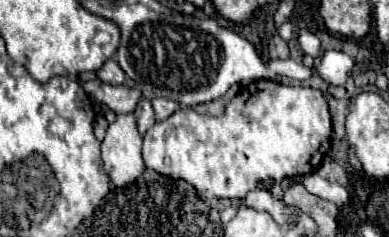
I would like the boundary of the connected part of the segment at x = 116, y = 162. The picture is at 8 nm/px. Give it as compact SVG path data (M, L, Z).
M132 112L118 114L116 120L108 126L106 138L102 140L102 168L104 172L108 172L116 187L132 184L146 170L142 160L142 134L136 128L136 116Z

